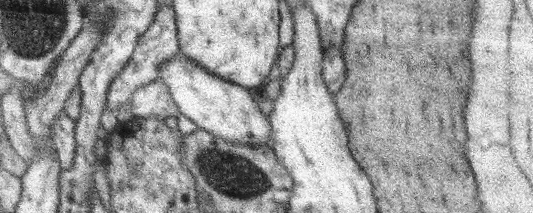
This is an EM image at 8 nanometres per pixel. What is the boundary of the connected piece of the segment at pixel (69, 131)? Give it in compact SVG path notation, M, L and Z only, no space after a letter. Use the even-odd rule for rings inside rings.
M68 113L62 114L55 123L53 137L64 170L72 169L75 166L79 153L77 127L78 122Z

